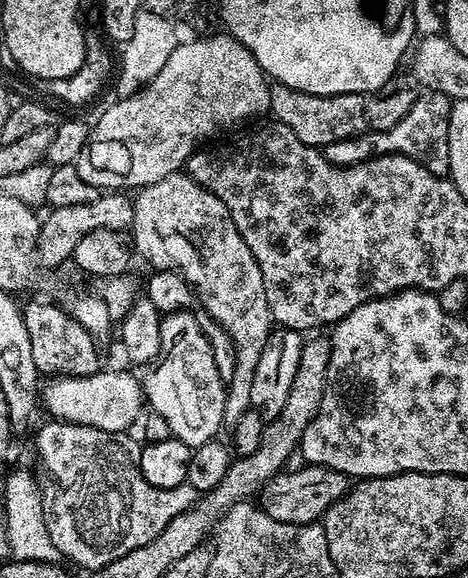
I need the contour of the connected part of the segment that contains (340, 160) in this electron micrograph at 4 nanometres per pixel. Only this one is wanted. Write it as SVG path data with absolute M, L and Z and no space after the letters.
M426 91L418 95L415 106L407 110L407 118L391 126L386 132L366 130L361 135L344 140L331 142L323 149L326 158L335 166L350 168L372 160L374 156L410 156L412 160L424 161L425 148L421 144L433 144L433 161L431 167L436 176L449 176L449 110L451 101L449 97L438 92Z

